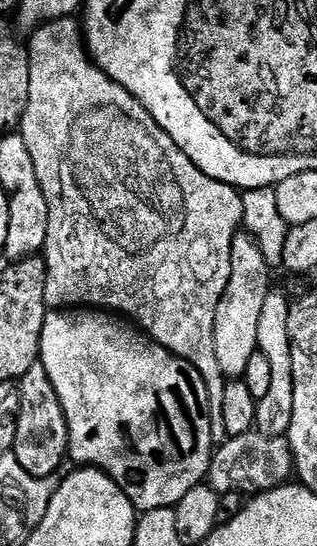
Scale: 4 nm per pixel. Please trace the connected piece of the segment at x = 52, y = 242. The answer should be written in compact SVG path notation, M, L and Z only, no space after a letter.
M66 16L46 22L44 26L34 31L30 38L31 42L29 41L27 46L29 90L27 103L23 108L23 118L17 130L23 135L25 148L29 148L29 156L33 156L33 168L37 168L37 180L41 180L41 192L45 192L45 204L49 210L47 235L41 251L47 264L45 304L51 310L102 308L126 316L157 345L163 346L171 354L176 354L177 357L193 364L193 368L201 372L201 380L205 380L205 392L209 392L212 443L226 442L229 435L225 432L225 420L221 420L221 403L228 379L223 377L221 364L217 360L217 348L213 348L213 328L217 304L229 284L231 244L243 220L242 193L236 187L213 180L213 176L205 176L205 172L201 172L201 168L197 168L193 160L189 160L189 156L185 156L185 152L177 148L175 141L162 130L157 120L153 120L151 113L129 91L121 88L121 84L105 76L105 72L101 72L101 68L95 66L85 49L80 23L74 17Z

